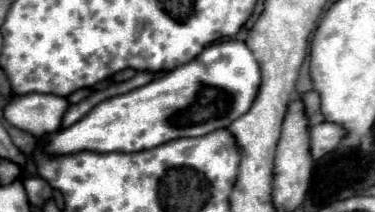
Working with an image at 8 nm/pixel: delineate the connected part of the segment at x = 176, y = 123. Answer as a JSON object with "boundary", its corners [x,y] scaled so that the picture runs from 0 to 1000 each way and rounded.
{"boundary":[[[643,189],[579,198],[440,358],[259,491],[205,585],[115,642],[115,698],[147,736],[216,708],[371,717],[488,642],[547,642],[664,528],[691,406],[696,330],[659,208]]]}

